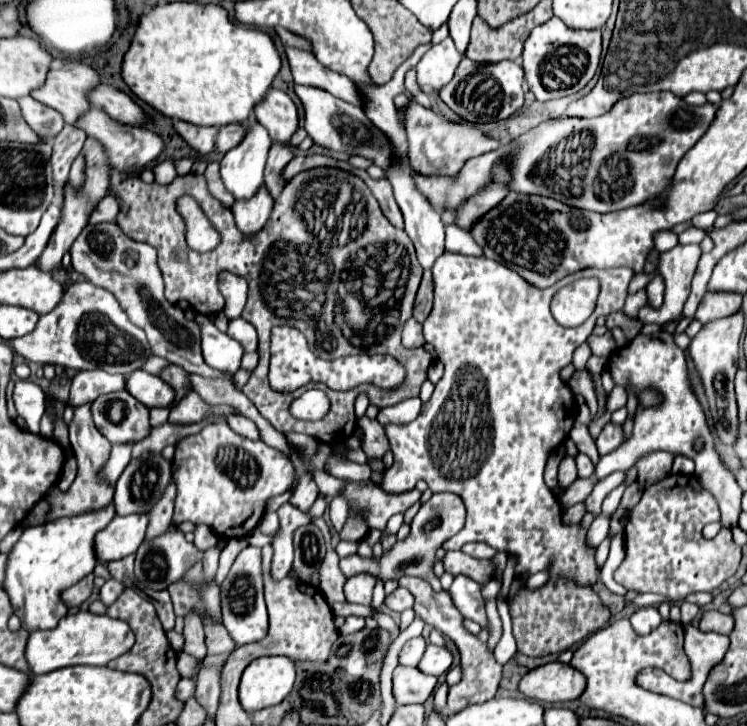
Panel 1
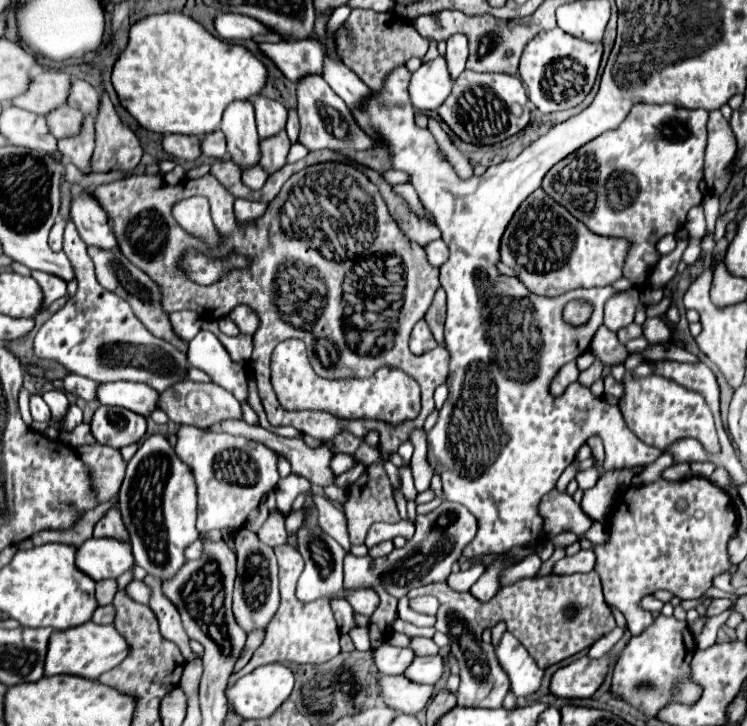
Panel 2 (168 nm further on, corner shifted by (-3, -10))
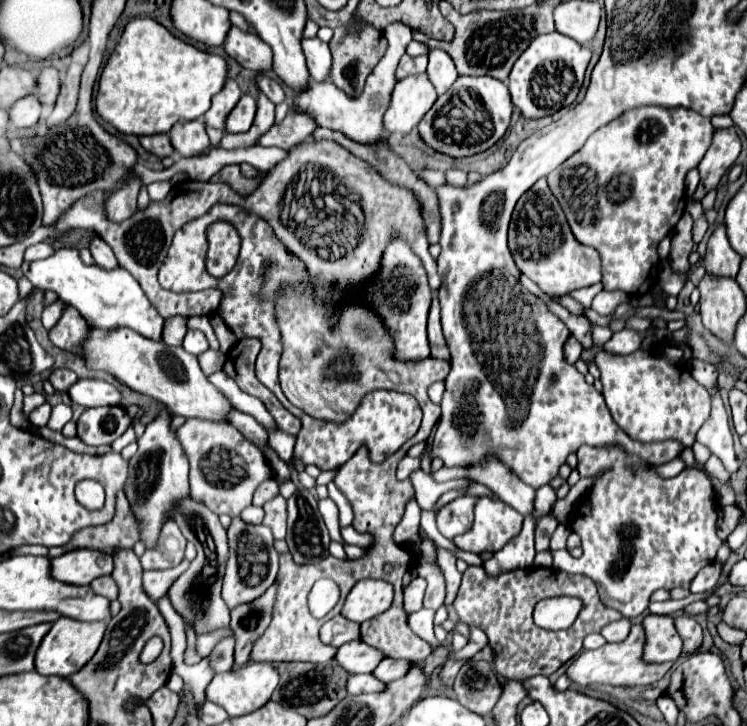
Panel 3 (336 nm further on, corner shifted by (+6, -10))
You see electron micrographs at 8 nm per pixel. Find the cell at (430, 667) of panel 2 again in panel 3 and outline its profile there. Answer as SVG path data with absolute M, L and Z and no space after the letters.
M387 658L387 660L383 660L383 664L379 664L379 668L375 668L373 676L377 676L381 682L389 684L393 680L403 678L411 670L411 666L413 664L409 660L393 660L393 658Z

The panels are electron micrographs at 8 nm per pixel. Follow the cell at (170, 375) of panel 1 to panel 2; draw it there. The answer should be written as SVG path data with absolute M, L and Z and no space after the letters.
M184 380L160 394L158 408L162 408L168 414L168 418L176 424L194 424L200 428L218 424L222 420L242 420L242 404L218 384L202 384L202 382Z

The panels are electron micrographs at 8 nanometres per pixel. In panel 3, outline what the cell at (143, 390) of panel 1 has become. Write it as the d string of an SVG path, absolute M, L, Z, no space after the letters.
M77 380L75 386L71 386L69 396L75 404L85 408L121 404L121 392L103 380Z

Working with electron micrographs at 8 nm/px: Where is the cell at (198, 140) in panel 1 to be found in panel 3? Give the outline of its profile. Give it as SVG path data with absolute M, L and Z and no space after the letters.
M167 134L143 136L143 138L141 138L141 146L143 146L147 152L151 152L151 154L155 154L155 156L159 156L159 158L167 158L167 156L175 154L175 148L173 148L173 144L171 144L171 140L169 140Z

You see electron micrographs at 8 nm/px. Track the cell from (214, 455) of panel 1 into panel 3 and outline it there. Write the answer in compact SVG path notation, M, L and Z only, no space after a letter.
M187 418L185 424L177 428L177 440L181 442L191 466L191 498L207 506L217 516L227 514L235 518L245 506L251 504L255 488L273 476L263 452L229 422Z

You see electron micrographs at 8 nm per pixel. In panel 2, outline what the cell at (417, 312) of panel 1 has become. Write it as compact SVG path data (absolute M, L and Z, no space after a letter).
M440 288L434 296L432 306L426 312L426 322L430 324L430 330L436 338L436 342L440 342L440 344L444 340L444 318L446 318L446 292Z

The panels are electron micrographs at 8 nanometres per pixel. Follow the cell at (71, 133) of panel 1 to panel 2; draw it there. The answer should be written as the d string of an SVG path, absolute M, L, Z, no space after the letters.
M72 220L64 230L64 252L76 268L78 292L62 310L58 310L34 338L34 354L40 360L54 360L66 370L86 376L98 384L102 382L142 382L164 392L172 384L186 380L188 358L176 346L156 338L134 316L128 302L102 288L94 276L94 264L86 254L86 244L80 240Z

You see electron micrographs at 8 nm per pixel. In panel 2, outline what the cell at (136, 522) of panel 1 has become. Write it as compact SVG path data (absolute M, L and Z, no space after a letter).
M90 538L76 550L76 566L96 582L118 578L134 564L132 548L128 546L120 540Z

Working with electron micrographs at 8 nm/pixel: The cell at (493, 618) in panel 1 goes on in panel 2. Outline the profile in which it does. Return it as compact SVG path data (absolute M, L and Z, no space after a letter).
M530 554L526 560L522 560L520 564L512 566L512 568L508 568L508 570L504 572L504 576L502 576L502 586L510 584L510 582L514 582L514 580L520 580L520 578L532 578L532 576L536 576L538 570L540 570L540 566L542 566L542 560L538 558L538 554Z

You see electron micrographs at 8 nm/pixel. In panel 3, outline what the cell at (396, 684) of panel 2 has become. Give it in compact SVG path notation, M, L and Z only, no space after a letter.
M353 674L347 682L349 694L367 694L367 692L383 692L387 686L377 680L373 674Z

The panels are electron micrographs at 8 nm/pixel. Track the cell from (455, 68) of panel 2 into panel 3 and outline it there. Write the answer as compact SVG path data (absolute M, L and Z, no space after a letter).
M439 48L429 52L427 74L429 74L429 80L433 82L433 86L437 88L437 94L445 94L459 76L451 56Z

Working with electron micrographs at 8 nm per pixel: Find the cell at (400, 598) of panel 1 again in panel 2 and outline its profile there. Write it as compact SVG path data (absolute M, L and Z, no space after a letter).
M420 596L420 598L410 600L410 608L416 612L422 612L422 614L436 614L438 606L440 606L440 602L436 600L436 596Z

